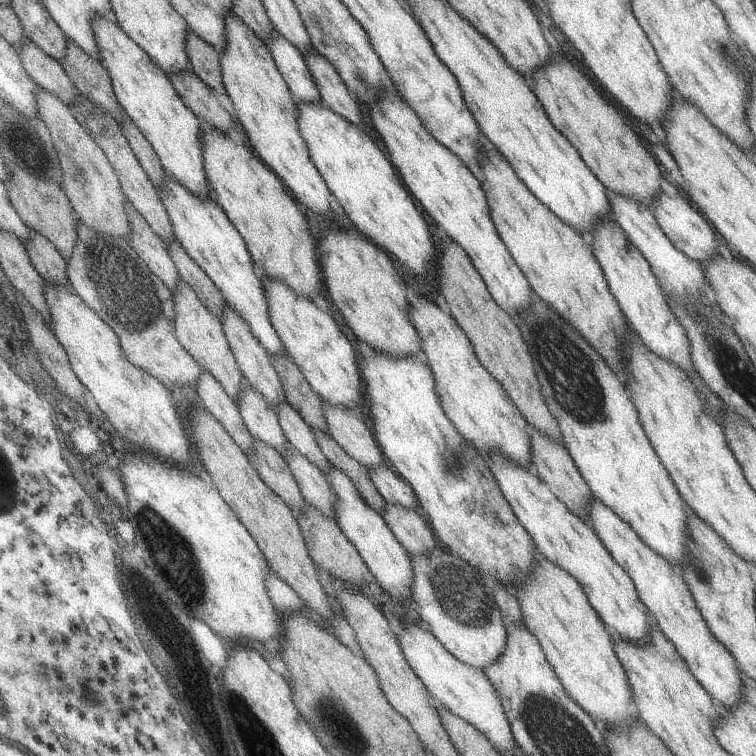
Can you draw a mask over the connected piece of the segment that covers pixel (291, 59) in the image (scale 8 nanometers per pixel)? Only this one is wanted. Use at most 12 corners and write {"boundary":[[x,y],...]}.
{"boundary":[[276,31],[267,45],[295,102],[321,96],[303,54]]}

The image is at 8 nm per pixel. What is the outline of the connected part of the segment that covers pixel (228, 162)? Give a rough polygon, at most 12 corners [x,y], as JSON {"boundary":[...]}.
{"boundary":[[203,126],[203,171],[260,276],[303,297],[316,242],[284,184]]}

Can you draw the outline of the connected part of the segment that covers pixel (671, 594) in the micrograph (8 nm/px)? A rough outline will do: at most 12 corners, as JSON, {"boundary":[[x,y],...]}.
{"boundary":[[592,500],[587,516],[654,623],[723,709],[744,686],[677,566]]}

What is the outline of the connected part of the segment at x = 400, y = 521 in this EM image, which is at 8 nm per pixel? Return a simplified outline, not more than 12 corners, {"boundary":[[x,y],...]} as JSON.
{"boundary":[[386,503],[381,515],[409,555],[437,550],[415,509]]}

